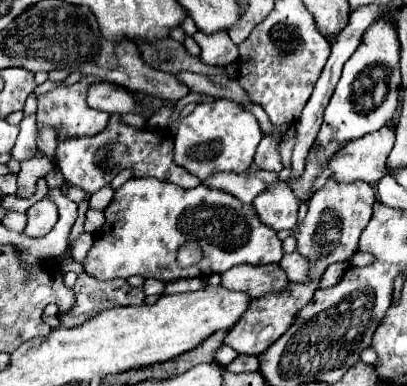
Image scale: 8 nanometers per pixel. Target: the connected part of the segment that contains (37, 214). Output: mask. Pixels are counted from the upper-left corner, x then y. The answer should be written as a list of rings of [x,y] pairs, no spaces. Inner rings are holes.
[[[43,198],[39,202],[35,202],[29,210],[27,210],[27,228],[25,234],[27,236],[45,236],[47,232],[53,230],[59,214],[57,214],[57,206],[55,202],[51,202],[49,198]]]

